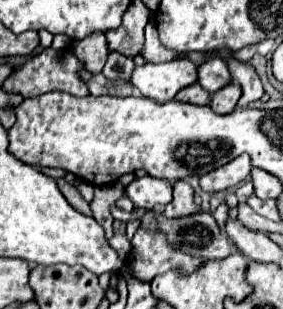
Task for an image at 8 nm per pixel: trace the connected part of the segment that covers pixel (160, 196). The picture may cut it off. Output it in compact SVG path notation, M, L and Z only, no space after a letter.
M145 175L145 177L137 177L133 179L127 189L125 195L133 201L135 207L147 207L153 209L157 205L165 205L171 199L171 183Z

